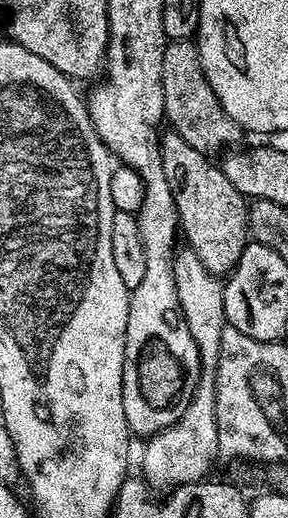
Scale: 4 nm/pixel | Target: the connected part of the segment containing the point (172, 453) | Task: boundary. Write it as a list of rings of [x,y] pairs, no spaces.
[[[184,246],[176,250],[174,257],[173,277],[177,285],[179,312],[187,322],[189,333],[193,333],[193,341],[197,341],[201,374],[191,404],[187,406],[181,418],[146,440],[147,448],[143,451],[144,473],[142,474],[152,488],[167,487],[166,489],[177,488],[182,483],[198,483],[206,480],[210,476],[207,474],[210,473],[211,466],[219,455],[215,416],[215,367],[219,364],[221,333],[225,326],[224,280],[218,275],[209,273],[209,269],[201,265],[201,257],[197,257],[197,253],[191,247]]]

